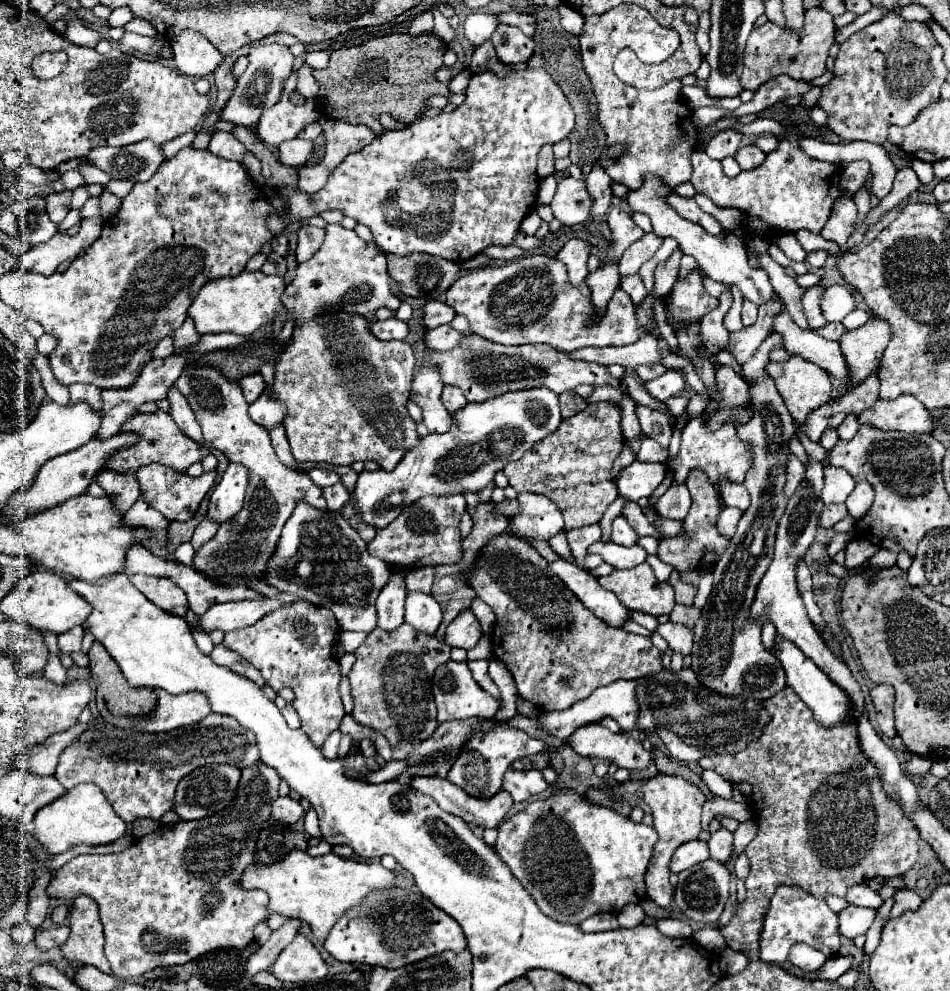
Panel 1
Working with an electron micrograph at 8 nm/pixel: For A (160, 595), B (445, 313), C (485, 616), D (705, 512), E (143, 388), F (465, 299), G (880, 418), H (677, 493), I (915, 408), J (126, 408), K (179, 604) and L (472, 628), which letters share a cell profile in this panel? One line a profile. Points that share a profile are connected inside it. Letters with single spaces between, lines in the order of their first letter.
A K
B
C
D
E J
F
G I
H
L

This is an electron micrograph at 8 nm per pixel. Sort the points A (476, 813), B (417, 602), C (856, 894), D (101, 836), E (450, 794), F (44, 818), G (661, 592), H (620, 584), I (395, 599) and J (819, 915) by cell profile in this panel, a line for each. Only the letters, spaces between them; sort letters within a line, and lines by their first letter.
A E
B
C
D F
G H
I
J

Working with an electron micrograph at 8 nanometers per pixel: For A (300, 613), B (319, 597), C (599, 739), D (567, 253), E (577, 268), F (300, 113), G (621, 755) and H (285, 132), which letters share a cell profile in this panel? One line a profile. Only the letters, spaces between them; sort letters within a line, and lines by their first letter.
A
B
C G
D E
F H

